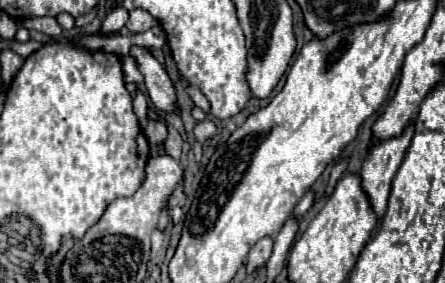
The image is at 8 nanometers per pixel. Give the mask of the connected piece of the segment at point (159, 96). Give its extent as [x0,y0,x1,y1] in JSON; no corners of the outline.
[130,45,176,113]

